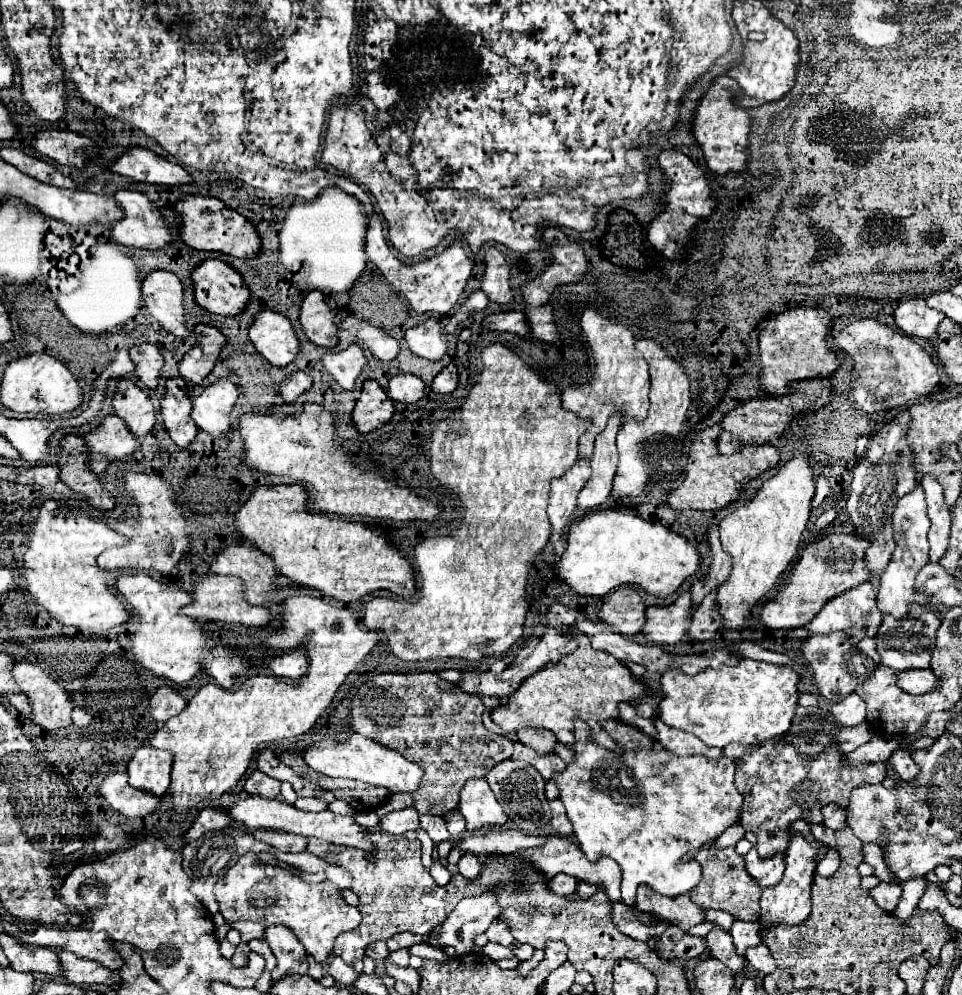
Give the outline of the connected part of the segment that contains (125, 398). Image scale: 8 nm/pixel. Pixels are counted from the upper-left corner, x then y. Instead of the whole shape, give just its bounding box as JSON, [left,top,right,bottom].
[113,382,155,436]

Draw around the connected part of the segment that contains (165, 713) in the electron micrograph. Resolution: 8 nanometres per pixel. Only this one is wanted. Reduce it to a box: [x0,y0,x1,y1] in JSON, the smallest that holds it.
[151,686,187,724]

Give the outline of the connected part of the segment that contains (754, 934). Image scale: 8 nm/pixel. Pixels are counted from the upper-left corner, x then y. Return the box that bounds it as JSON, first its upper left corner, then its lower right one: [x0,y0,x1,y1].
[731,920,761,954]

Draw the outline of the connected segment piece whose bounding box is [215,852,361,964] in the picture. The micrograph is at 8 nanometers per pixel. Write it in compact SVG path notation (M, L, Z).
M254 852L243 854L237 864L225 872L225 876L215 884L215 896L219 912L227 922L251 920L263 926L283 924L299 938L307 954L319 964L331 956L335 938L341 932L355 930L361 922L359 910L345 904L341 890L329 880L321 884L307 884L279 865L258 862Z

